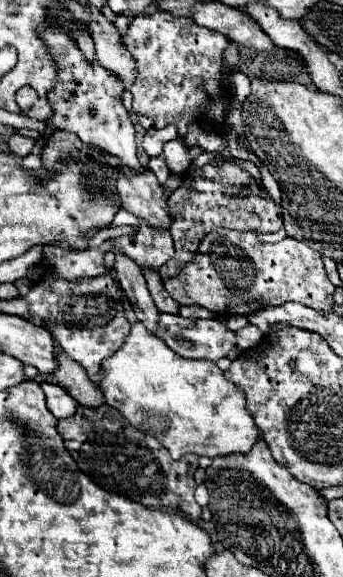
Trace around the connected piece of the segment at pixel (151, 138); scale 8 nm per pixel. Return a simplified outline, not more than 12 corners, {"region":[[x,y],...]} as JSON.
{"region":[[151,127],[143,137],[149,157],[161,155],[163,145],[177,139],[177,127]]}

